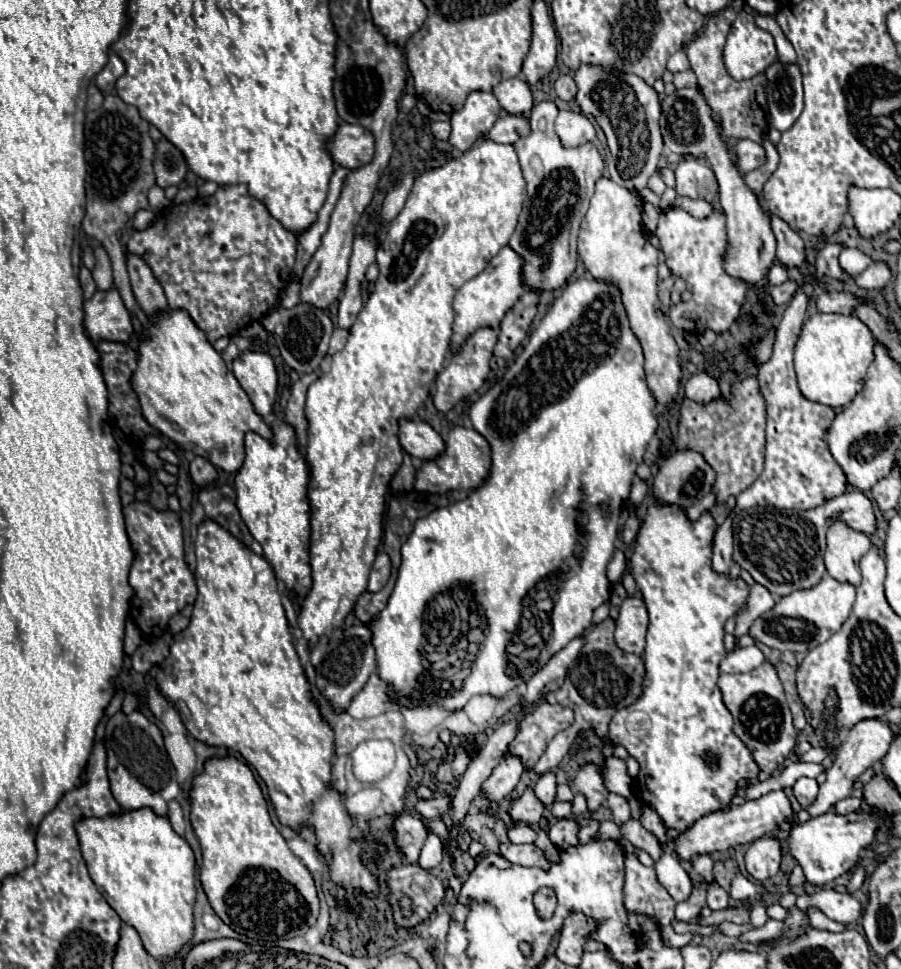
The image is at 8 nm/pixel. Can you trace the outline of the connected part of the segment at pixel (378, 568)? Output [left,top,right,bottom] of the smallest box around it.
[368,552,390,592]

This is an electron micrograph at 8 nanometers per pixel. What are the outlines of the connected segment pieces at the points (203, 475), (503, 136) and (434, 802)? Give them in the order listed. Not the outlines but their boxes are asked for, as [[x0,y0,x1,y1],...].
[[189,456,217,487],[488,114,528,144],[414,798,450,820]]

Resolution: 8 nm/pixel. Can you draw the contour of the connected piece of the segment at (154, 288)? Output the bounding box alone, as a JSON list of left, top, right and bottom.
[126,254,166,316]

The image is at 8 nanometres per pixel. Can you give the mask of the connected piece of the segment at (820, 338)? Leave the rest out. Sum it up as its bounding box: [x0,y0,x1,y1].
[794,312,876,408]

